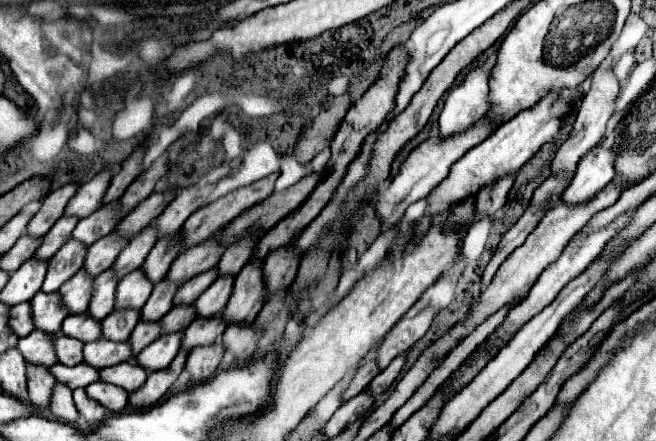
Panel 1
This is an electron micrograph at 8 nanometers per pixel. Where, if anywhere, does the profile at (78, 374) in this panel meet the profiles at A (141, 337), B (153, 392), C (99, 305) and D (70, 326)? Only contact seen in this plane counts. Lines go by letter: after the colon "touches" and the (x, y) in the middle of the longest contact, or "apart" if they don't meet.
A: apart
B: apart
C: apart
D: apart

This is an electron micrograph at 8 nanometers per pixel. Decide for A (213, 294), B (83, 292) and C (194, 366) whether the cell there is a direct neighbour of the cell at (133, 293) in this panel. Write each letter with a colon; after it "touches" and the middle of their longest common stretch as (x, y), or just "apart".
A: apart
B: apart
C: apart

